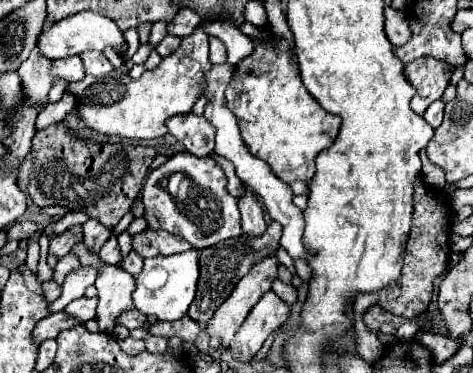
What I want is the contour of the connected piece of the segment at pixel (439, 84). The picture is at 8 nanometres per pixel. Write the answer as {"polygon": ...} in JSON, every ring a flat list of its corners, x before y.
{"polygon":[[421,57,413,63,407,63,403,67,403,73,417,91,411,99,411,109,423,115,425,109,443,95,453,69,447,63,439,63,433,57]]}

